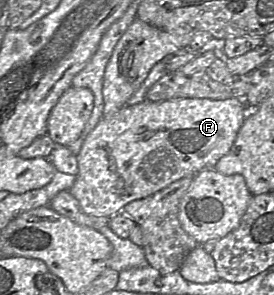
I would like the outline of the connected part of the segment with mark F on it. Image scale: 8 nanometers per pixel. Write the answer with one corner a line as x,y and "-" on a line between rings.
181,98
176,100
165,100
157,102
145,99
143,102
137,105
125,105
112,115
102,117
96,127
84,140
80,152
76,156
78,172
75,175
75,181
69,191
78,201
84,213
93,216
104,216
111,218
112,216
121,213
124,206
130,202
146,198
167,187
171,183
174,183
187,176
195,176
198,172
204,169
213,169
218,160
226,155
231,149
238,131
240,130
247,116
247,105
242,98
230,98
226,100

